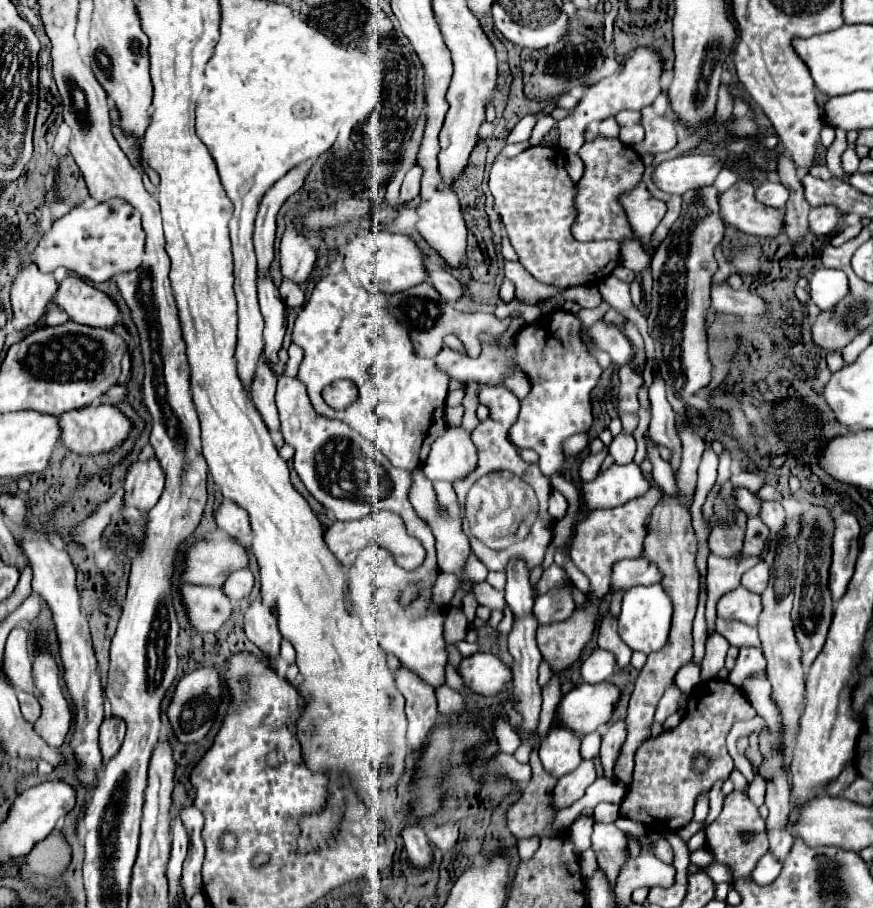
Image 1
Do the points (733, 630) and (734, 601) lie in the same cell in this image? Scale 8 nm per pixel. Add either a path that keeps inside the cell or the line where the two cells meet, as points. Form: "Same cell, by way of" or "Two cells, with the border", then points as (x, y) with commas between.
Two cells, with the border (718, 616), (726, 620), (740, 621), (745, 625), (758, 628)

